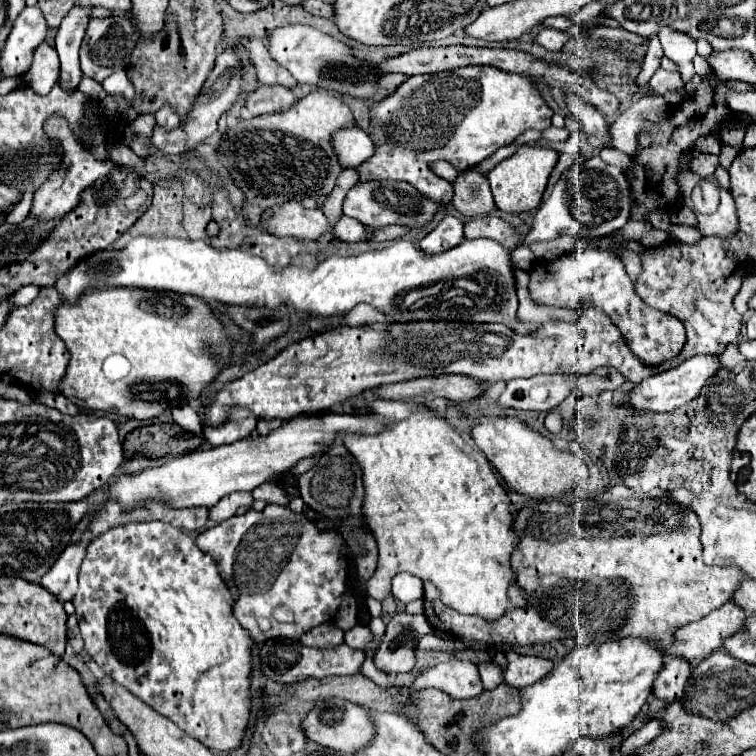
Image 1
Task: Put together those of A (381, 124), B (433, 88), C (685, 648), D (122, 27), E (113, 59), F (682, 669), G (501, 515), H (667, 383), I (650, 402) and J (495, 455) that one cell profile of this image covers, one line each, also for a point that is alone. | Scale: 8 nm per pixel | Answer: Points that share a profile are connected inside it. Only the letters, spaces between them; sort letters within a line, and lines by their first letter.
A B
C
D E
F
G
H I
J

